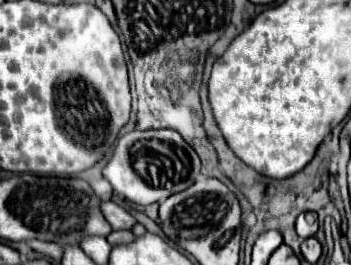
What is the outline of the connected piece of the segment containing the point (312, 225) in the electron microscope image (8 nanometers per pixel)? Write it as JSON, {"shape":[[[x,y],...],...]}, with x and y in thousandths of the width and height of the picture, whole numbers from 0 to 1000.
{"shape":[[[858,804],[846,819],[846,887],[858,902],[892,894],[909,864],[909,834],[903,834],[903,804]]]}

